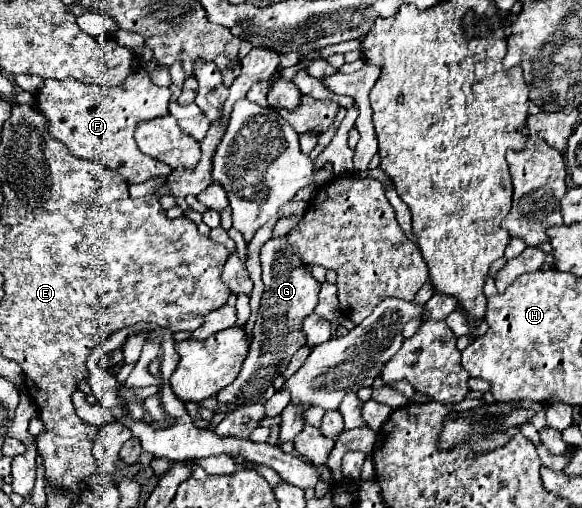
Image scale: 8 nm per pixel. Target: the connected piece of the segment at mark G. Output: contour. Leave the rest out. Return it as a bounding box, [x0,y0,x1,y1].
[216,237,320,407]

